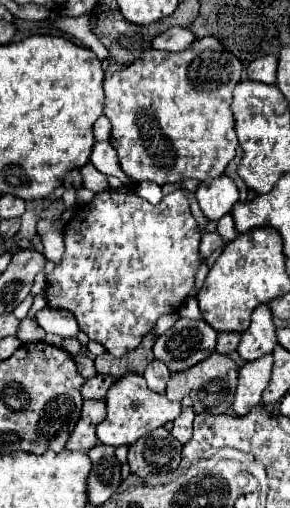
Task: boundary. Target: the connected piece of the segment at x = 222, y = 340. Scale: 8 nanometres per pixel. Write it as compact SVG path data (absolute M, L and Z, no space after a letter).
M221 332L217 336L217 348L215 350L221 352L221 354L229 354L229 352L237 350L239 340L241 340L241 334L239 332Z

